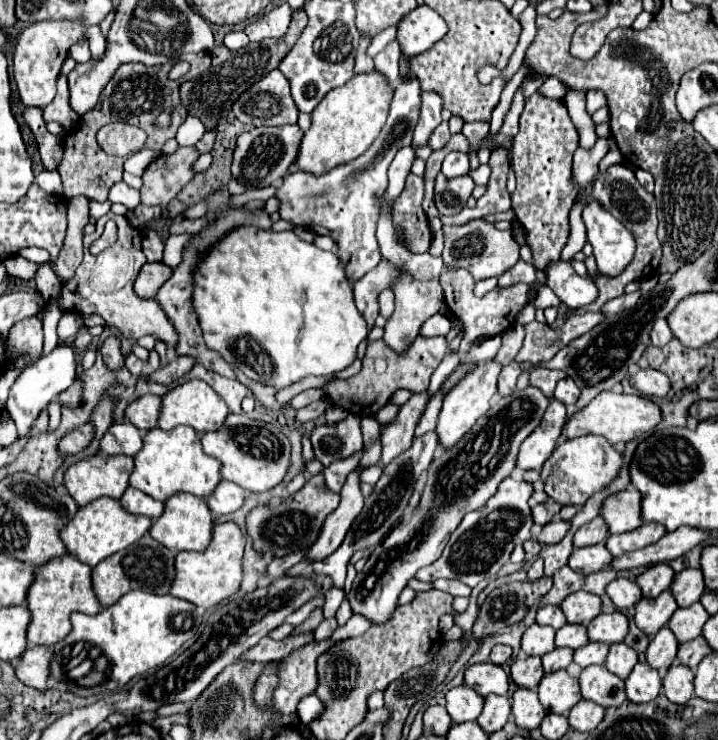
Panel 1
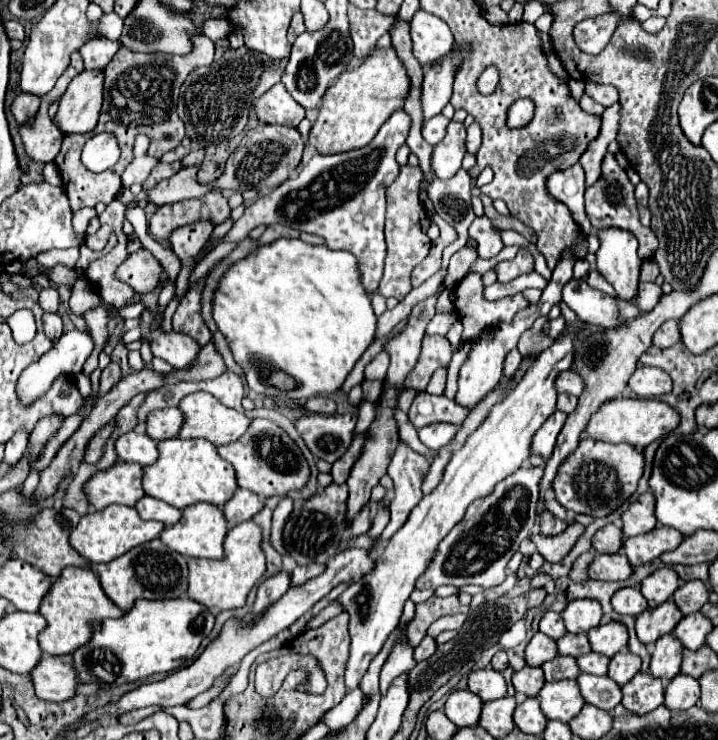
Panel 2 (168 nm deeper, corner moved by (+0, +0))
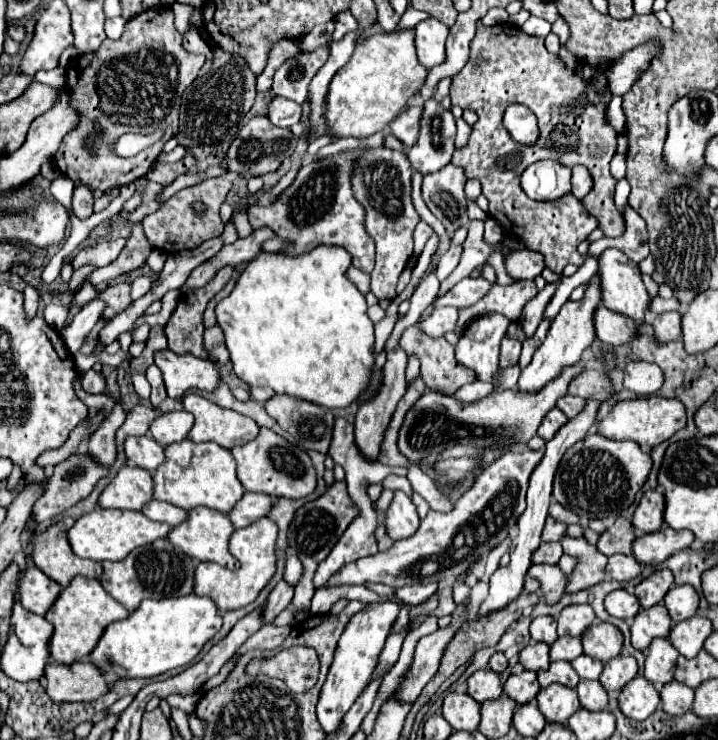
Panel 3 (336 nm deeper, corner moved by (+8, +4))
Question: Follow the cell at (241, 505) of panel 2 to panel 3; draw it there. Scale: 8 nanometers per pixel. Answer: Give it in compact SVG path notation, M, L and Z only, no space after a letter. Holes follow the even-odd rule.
M245 493L243 499L235 505L235 509L229 513L229 519L233 521L235 529L243 529L251 523L255 523L261 517L267 517L271 507L275 503L275 497L265 493Z

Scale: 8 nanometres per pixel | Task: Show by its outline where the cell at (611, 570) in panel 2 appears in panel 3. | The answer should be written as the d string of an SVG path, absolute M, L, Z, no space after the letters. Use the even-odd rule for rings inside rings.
M611 555L605 573L607 573L607 579L631 581L637 575L641 575L641 565L631 555Z

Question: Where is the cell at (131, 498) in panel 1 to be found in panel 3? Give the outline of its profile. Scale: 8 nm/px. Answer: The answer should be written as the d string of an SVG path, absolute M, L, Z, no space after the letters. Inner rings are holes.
M153 499L151 503L147 503L147 507L143 507L143 513L159 523L167 523L171 527L181 525L187 519L187 513L183 513L183 509L171 505L171 503L161 503L157 499Z

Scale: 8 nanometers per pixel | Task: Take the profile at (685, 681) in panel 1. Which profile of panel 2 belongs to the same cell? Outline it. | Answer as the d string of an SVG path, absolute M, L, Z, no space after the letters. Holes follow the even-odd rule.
M683 673L675 675L665 689L665 707L671 711L685 711L699 701L699 681Z

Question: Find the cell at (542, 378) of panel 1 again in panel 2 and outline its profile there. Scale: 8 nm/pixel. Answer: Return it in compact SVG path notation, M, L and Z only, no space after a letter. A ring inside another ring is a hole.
M563 371L559 373L559 377L555 379L555 391L557 393L569 393L569 395L581 395L583 391L583 381L575 371Z

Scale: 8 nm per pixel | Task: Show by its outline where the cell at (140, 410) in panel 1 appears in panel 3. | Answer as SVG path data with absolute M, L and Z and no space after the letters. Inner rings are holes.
M171 411L171 413L163 413L159 419L155 419L151 423L151 435L157 443L161 445L171 445L171 443L179 443L183 439L189 437L193 425L193 417L187 411Z

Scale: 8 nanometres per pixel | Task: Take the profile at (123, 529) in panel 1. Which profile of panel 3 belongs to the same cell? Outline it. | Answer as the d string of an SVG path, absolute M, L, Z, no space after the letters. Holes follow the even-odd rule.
M97 507L75 521L75 525L69 531L69 543L73 547L73 553L83 559L123 561L123 557L127 557L127 553L131 553L135 547L149 545L151 541L157 539L165 539L169 531L171 527L167 523L155 523L139 511L119 511L119 509L115 511Z

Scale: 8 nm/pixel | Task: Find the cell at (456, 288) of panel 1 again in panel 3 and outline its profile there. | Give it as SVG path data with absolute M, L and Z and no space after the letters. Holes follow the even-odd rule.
M515 281L511 285L493 285L489 293L467 309L459 309L457 331L463 331L469 321L485 313L501 313L511 321L519 321L521 309L537 295L535 281Z

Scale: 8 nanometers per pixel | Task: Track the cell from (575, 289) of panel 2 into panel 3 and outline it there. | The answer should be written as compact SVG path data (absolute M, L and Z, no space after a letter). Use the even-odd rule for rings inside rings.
M603 305L597 307L593 323L595 323L597 337L603 343L611 345L611 347L627 345L627 343L631 343L631 341L635 341L639 337L635 321L631 321L629 317L623 317L619 313L615 313L615 311L609 311Z

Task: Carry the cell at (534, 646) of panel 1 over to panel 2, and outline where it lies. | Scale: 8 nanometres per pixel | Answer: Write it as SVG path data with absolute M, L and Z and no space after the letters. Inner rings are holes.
M537 631L533 635L533 639L529 641L529 645L525 649L525 659L527 659L527 665L531 665L531 667L539 667L545 661L551 661L555 655L557 655L555 641L551 641L551 637L543 635L541 631Z

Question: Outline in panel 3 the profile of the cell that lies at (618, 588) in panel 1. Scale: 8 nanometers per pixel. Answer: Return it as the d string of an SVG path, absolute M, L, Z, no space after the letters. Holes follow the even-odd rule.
M617 589L615 593L609 593L605 597L605 609L611 617L631 621L639 613L641 605L639 605L639 599L633 593L629 593L625 589Z

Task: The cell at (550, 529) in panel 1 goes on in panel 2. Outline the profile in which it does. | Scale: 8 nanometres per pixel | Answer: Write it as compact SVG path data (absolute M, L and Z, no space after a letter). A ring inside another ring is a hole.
M575 521L565 529L565 533L559 533L555 537L543 537L541 533L535 533L535 537L531 537L531 541L535 543L535 547L543 555L543 559L561 561L567 555L567 551L575 545L575 539L581 537L583 531L585 531L585 527Z

